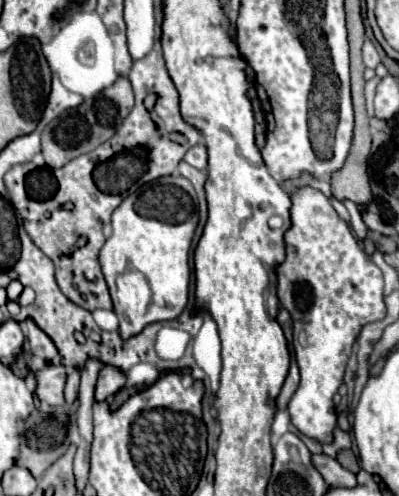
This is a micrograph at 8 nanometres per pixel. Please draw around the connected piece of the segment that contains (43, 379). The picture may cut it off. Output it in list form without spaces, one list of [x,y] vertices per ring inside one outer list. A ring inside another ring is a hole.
[[[46,363],[42,369],[32,373],[36,381],[36,395],[40,401],[48,405],[62,405],[64,403],[64,383],[66,383],[66,369],[64,365]]]

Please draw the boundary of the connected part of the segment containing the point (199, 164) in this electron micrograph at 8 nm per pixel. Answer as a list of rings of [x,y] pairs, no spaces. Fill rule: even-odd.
[[[198,143],[198,145],[194,145],[186,155],[184,155],[184,161],[186,163],[190,163],[192,167],[196,167],[196,169],[206,169],[206,147],[202,145],[202,143]]]

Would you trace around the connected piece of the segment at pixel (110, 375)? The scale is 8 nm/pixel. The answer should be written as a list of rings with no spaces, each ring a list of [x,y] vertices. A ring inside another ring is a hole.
[[[102,365],[98,383],[96,383],[96,401],[106,401],[122,387],[124,387],[124,373],[118,369],[112,369],[110,365]]]

